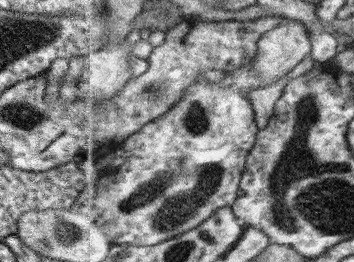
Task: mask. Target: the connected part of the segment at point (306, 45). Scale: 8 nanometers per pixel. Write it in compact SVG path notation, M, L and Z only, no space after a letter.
M283 19L286 20L284 25L261 38L256 59L255 70L268 86L280 82L312 55L312 37L307 24L301 20Z

